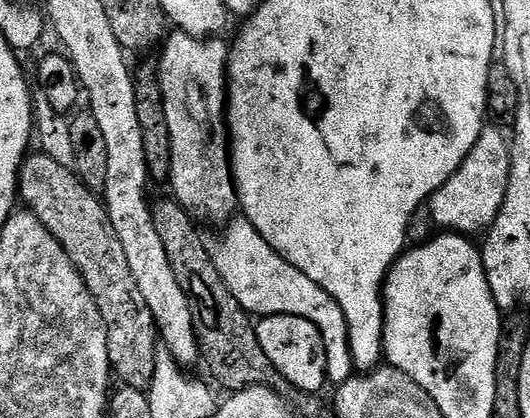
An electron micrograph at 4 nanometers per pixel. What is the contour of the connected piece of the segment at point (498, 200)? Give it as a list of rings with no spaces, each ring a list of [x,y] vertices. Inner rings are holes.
[[[492,124],[485,125],[483,132],[478,136],[474,148],[470,148],[470,156],[434,192],[426,205],[432,213],[432,221],[437,227],[448,232],[455,232],[465,236],[476,236],[476,233],[487,231],[494,224],[498,212],[504,203],[508,177],[512,167],[512,151],[509,139],[504,139],[505,131]]]

